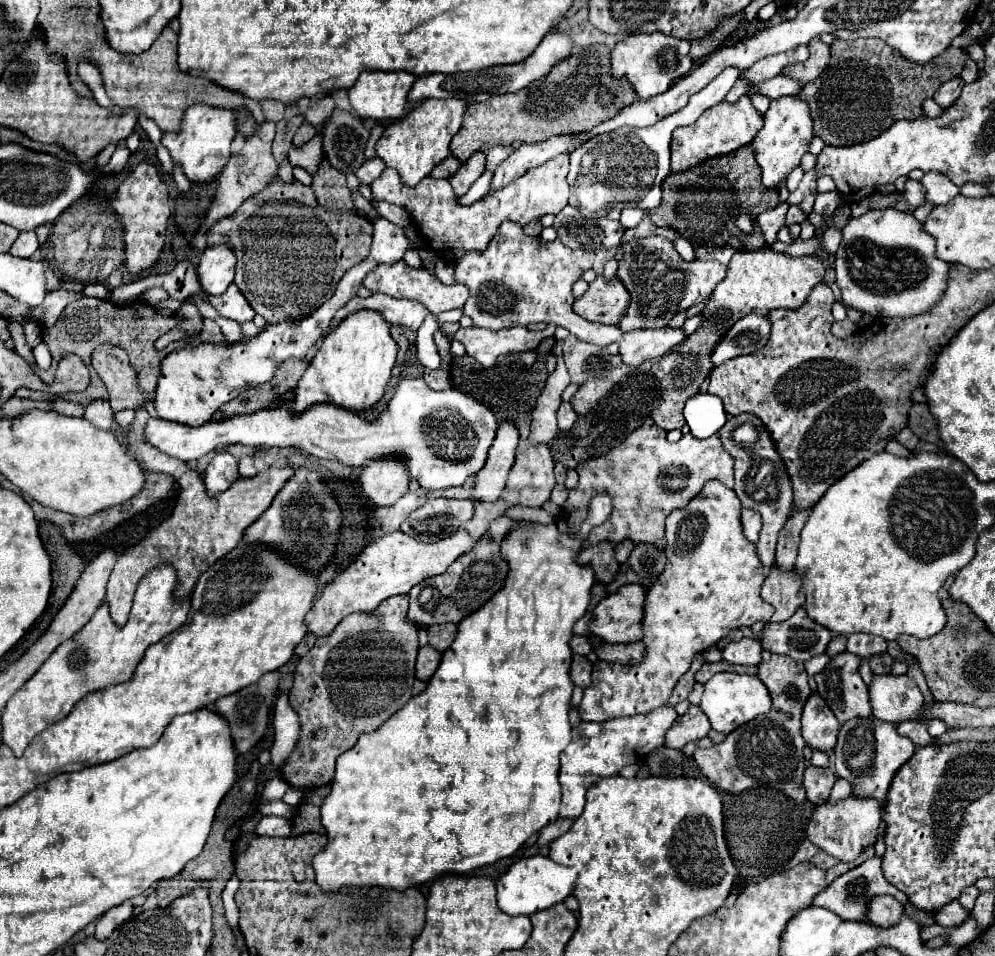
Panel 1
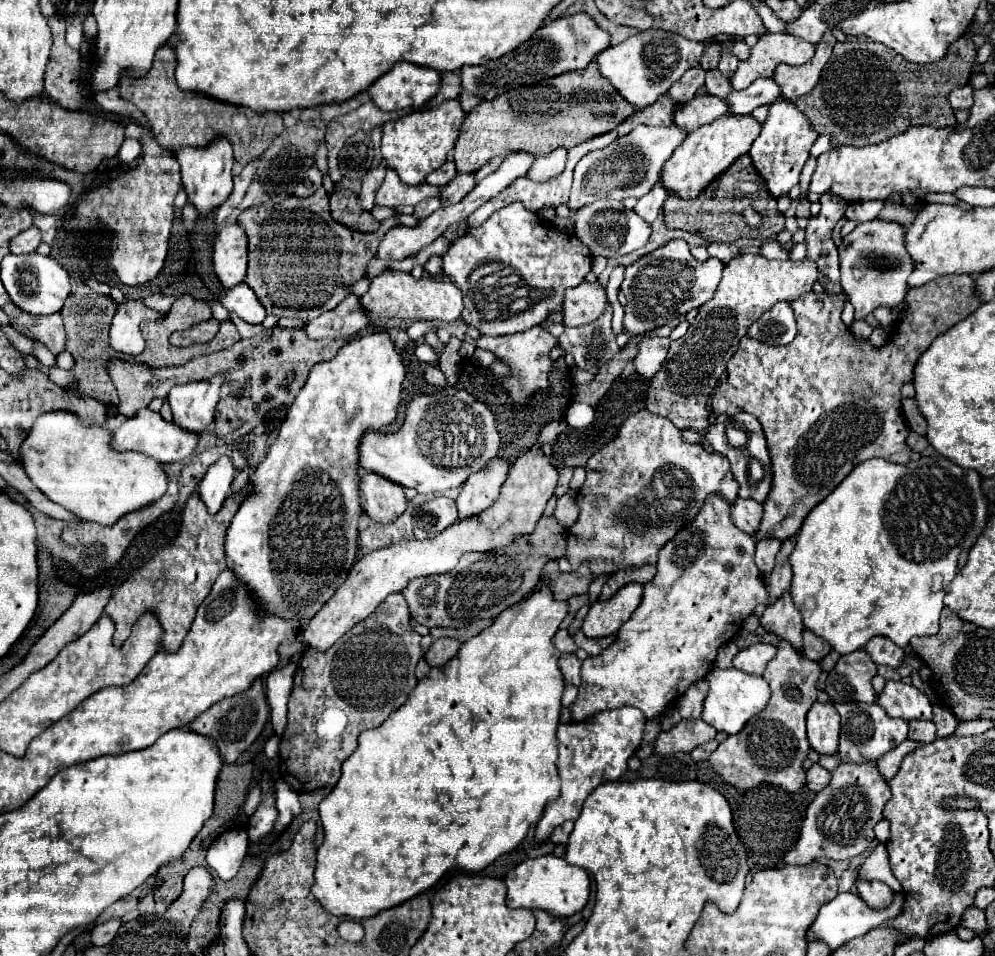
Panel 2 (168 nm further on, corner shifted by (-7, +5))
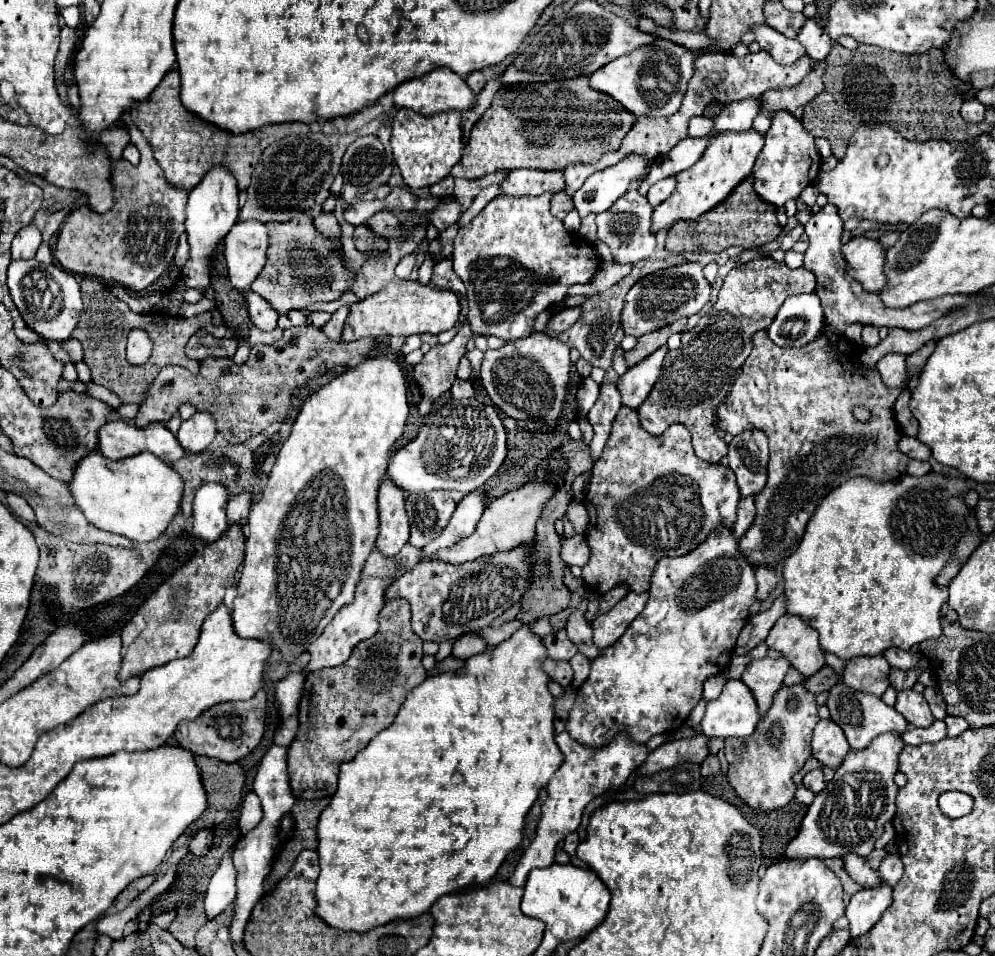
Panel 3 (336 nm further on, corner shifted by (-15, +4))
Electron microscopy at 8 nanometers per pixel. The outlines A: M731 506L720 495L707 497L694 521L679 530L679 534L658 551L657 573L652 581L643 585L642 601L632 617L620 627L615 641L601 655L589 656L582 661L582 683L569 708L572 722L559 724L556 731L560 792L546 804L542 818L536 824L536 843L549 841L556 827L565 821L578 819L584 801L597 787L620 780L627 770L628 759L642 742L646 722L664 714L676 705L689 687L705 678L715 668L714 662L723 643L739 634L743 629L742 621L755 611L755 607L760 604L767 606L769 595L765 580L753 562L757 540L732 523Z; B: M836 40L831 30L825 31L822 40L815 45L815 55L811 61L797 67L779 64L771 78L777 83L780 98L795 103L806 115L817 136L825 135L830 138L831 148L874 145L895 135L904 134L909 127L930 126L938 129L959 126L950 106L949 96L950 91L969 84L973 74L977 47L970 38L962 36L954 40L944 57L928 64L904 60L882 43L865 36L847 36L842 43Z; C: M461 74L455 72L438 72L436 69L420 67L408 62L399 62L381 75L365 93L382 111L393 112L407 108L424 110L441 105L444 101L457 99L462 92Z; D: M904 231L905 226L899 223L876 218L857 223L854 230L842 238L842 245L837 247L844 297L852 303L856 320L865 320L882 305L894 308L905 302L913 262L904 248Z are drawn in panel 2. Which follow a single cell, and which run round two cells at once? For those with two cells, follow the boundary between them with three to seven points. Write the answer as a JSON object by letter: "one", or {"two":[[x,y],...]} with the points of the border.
{"A":{"two":[[647,720],[637,708],[625,705],[618,708],[600,710],[584,720],[572,722]]},"B":{"two":[[837,42],[833,45],[831,55],[813,88],[802,94],[795,102]]},"C":{"two":[[441,72],[437,93],[419,108]]},"D":"one"}

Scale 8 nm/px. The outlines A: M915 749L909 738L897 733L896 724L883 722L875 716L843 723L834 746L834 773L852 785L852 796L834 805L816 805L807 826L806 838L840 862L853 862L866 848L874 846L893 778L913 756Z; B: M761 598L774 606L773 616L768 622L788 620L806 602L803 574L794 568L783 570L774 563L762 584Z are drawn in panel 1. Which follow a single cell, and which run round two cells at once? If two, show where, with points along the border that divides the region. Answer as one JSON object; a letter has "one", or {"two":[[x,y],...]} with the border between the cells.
{"A":{"two":[[852,796],[857,798],[873,798],[881,809]]},"B":"one"}

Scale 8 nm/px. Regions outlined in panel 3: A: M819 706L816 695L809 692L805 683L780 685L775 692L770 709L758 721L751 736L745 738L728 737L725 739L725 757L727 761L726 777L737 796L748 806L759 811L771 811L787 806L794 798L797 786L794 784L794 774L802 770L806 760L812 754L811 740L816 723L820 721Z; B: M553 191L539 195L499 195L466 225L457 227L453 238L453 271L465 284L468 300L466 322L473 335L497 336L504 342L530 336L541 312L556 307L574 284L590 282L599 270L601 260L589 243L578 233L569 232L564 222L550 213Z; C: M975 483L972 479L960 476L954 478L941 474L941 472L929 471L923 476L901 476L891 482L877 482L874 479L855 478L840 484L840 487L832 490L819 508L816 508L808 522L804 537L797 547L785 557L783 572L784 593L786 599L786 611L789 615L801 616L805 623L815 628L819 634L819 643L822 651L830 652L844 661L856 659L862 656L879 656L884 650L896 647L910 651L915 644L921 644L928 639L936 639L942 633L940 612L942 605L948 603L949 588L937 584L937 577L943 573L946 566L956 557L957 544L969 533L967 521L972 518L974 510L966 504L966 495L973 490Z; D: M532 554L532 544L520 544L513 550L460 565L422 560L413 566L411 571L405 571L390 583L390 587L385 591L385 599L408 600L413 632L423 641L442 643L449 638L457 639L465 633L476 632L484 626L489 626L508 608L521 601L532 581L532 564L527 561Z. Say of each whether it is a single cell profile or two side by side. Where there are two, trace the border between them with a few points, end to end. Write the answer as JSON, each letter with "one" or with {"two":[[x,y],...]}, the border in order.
{"A":"one","B":"one","C":"one","D":"one"}

